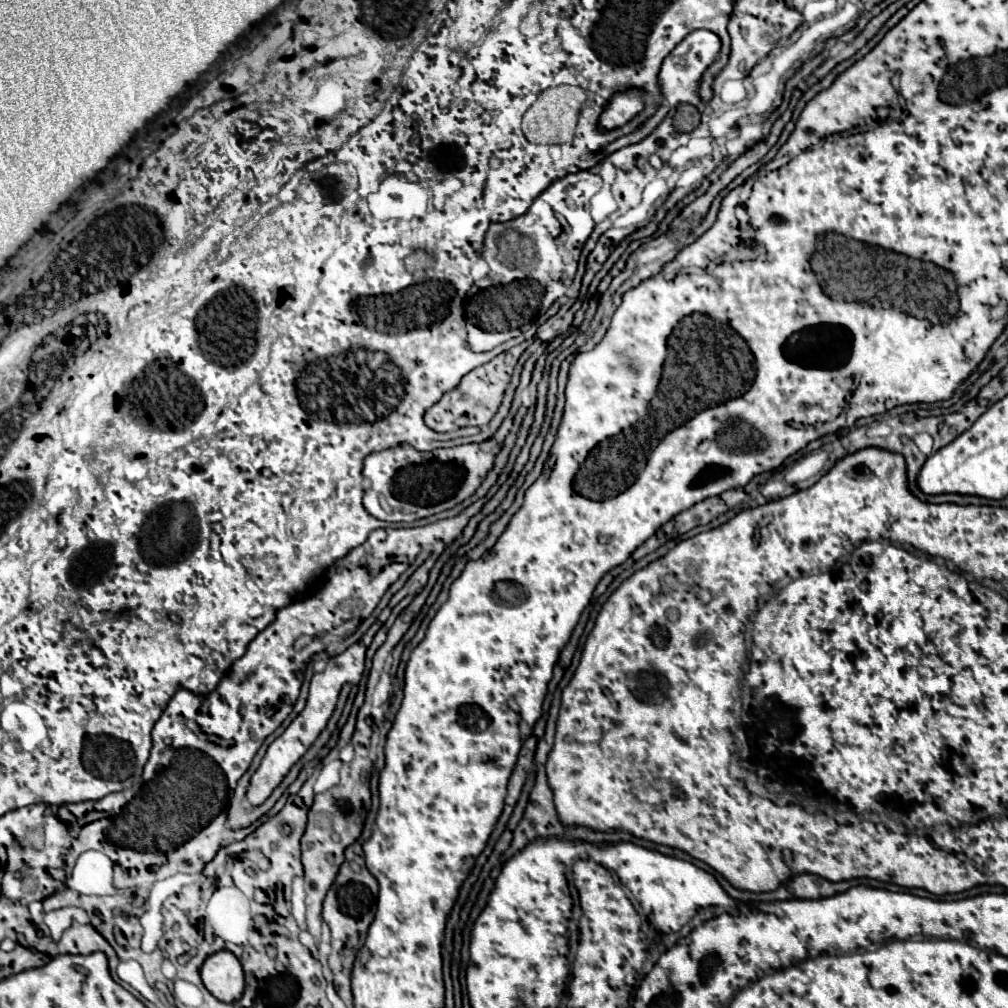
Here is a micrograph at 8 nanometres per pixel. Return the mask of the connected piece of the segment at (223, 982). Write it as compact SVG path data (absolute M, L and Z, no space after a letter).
M216 952L206 958L200 976L208 992L220 1002L236 1002L244 994L244 970L232 952Z

